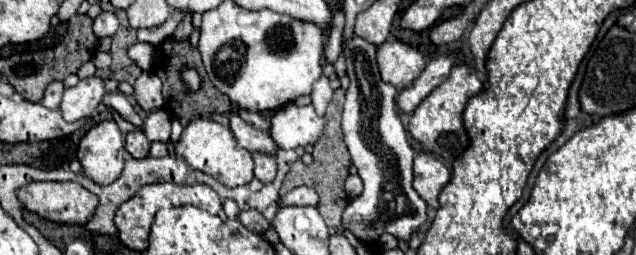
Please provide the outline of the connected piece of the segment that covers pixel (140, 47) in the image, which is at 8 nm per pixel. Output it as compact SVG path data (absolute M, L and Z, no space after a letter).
M137 42L129 48L129 58L141 68L141 70L149 70L153 64L153 46L147 42Z

